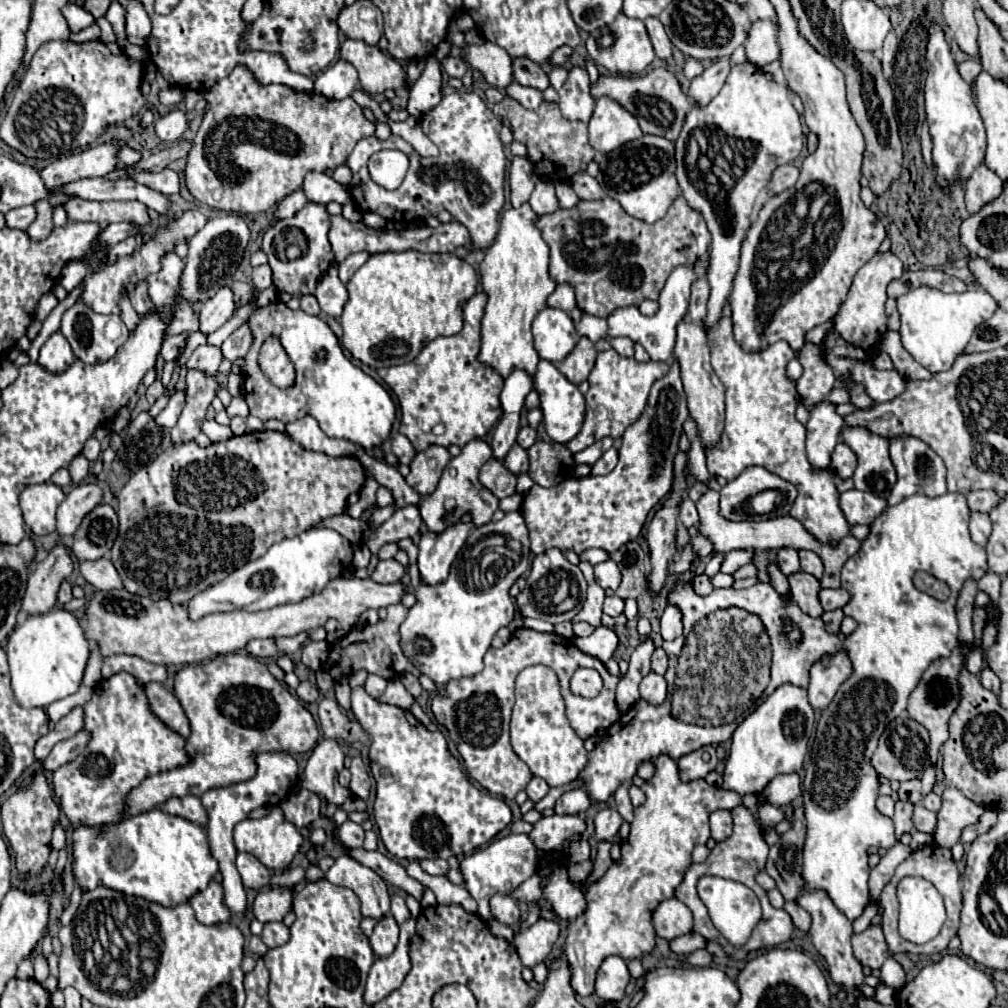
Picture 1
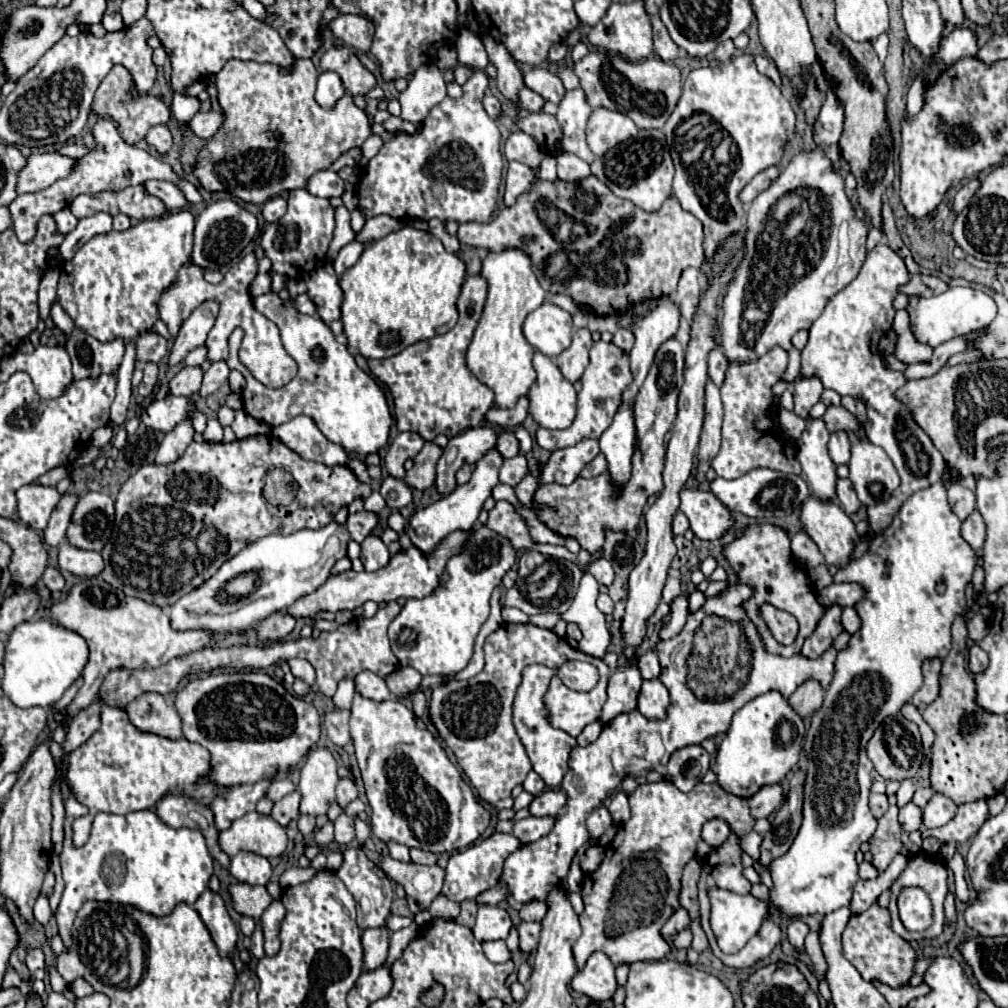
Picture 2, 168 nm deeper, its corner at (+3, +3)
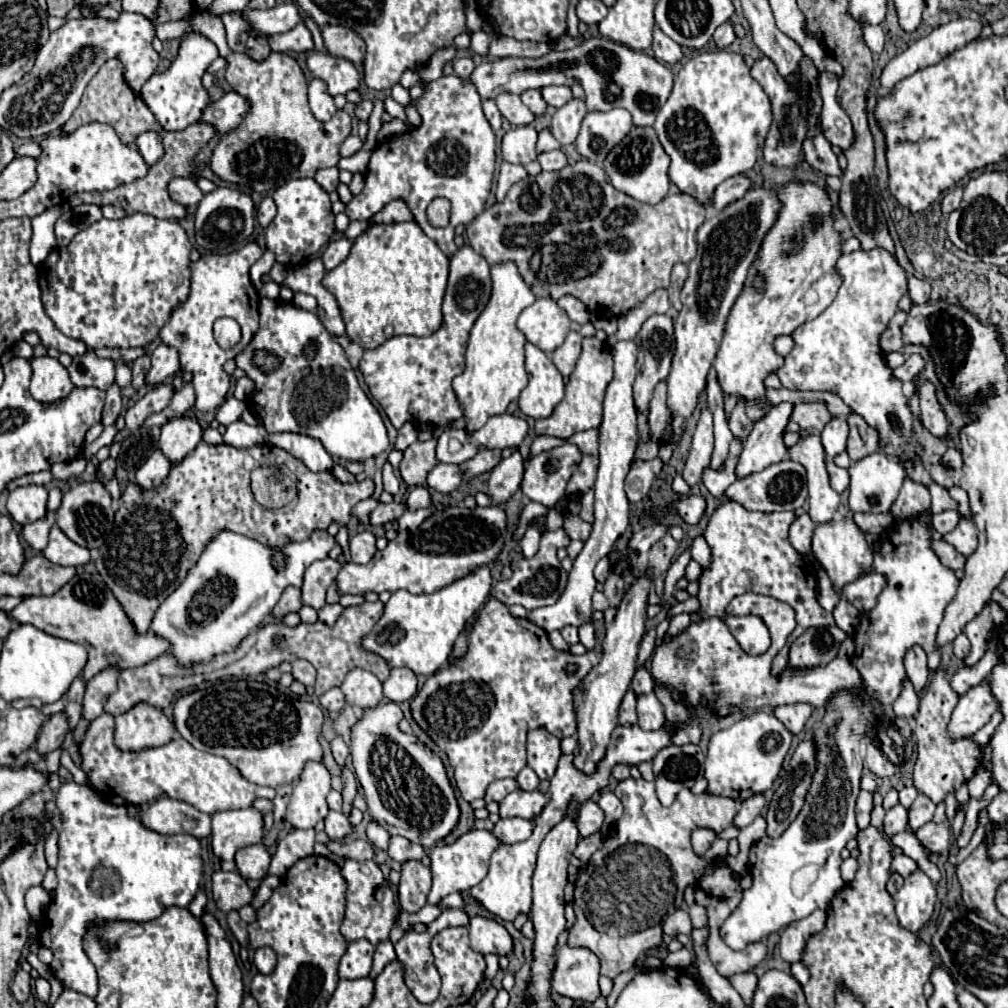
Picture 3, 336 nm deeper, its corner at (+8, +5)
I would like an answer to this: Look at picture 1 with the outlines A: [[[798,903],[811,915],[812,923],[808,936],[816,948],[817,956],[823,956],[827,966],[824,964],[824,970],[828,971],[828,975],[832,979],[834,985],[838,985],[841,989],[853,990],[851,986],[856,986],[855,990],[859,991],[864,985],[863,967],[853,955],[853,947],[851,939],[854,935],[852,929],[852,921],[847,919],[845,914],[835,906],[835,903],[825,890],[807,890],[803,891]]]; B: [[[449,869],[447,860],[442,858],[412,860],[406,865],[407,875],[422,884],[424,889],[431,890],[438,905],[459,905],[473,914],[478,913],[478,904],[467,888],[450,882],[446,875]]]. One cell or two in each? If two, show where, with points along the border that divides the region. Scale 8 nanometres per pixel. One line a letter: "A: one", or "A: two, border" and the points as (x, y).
A: one
B: two, border (419, 861), (420, 867), (431, 875), (445, 875)

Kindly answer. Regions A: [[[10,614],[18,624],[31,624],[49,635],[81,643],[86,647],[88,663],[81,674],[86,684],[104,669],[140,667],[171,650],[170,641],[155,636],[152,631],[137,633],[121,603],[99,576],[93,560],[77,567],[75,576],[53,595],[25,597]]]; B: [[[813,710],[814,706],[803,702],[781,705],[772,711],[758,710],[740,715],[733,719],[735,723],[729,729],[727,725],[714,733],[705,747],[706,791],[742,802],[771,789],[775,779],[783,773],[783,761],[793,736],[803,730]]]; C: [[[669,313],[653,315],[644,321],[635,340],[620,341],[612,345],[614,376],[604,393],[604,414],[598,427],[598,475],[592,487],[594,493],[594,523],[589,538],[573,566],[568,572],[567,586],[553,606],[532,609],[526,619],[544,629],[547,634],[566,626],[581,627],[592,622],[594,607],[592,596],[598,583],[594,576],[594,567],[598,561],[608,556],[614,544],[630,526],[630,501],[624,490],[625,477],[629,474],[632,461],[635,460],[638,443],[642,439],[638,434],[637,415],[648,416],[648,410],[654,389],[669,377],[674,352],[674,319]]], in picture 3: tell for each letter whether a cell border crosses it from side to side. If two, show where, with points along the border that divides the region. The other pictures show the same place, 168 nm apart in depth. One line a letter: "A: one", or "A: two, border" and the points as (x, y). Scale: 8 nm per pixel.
A: one
B: two, border (772, 711), (782, 723), (793, 735)
C: two, border (634, 340), (638, 353), (632, 397), (638, 413)

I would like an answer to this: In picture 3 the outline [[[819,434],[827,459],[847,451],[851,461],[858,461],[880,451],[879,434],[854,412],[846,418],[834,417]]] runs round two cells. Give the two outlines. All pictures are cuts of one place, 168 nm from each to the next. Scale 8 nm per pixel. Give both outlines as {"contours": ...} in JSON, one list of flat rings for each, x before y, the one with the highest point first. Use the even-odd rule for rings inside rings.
{"contours":[[[851,412,846,416,846,423,849,428,846,451,851,461,858,461,866,455,880,451,879,434,865,423,863,417]],[[844,417,831,419,822,432,819,433,827,459,832,459,846,451,849,428]]]}

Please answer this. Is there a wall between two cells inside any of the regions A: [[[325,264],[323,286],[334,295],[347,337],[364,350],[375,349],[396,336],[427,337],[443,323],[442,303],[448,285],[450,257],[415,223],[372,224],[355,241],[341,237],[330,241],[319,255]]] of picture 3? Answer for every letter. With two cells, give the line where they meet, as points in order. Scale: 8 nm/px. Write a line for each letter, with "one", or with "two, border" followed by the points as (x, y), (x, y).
A: two, border (352, 241), (348, 255), (337, 266), (326, 271)

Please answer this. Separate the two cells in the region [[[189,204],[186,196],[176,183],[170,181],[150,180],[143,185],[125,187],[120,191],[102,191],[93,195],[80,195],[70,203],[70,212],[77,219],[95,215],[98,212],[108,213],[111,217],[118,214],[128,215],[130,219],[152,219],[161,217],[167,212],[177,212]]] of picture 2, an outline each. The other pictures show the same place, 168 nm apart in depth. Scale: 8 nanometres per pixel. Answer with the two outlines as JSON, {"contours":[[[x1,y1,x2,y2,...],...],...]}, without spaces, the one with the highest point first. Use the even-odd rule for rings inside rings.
{"contours":[[[150,180,143,183,146,191,159,197,169,212,181,211,189,202,176,183,170,181]],[[144,184,125,187,120,191,102,191,101,193,95,193,93,195,80,195,73,199,69,207,70,212,79,220,84,217,95,215,95,213,98,212,104,212,108,213,111,217,124,214,128,215,130,219,142,221,144,219,152,219,153,217,161,217,168,212,165,203,163,203,159,197,148,193]]]}

